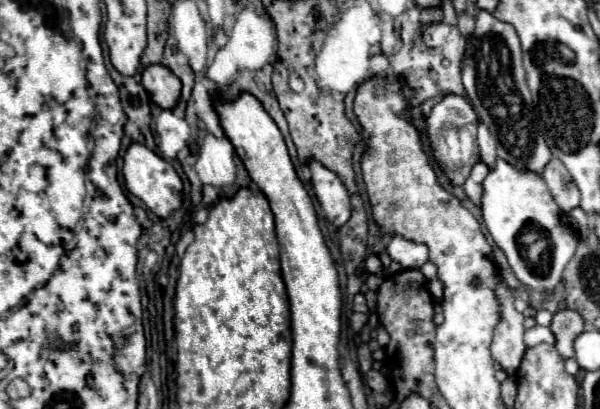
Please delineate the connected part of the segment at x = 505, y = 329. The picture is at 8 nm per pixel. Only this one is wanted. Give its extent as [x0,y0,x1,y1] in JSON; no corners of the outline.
[492,279,526,377]

